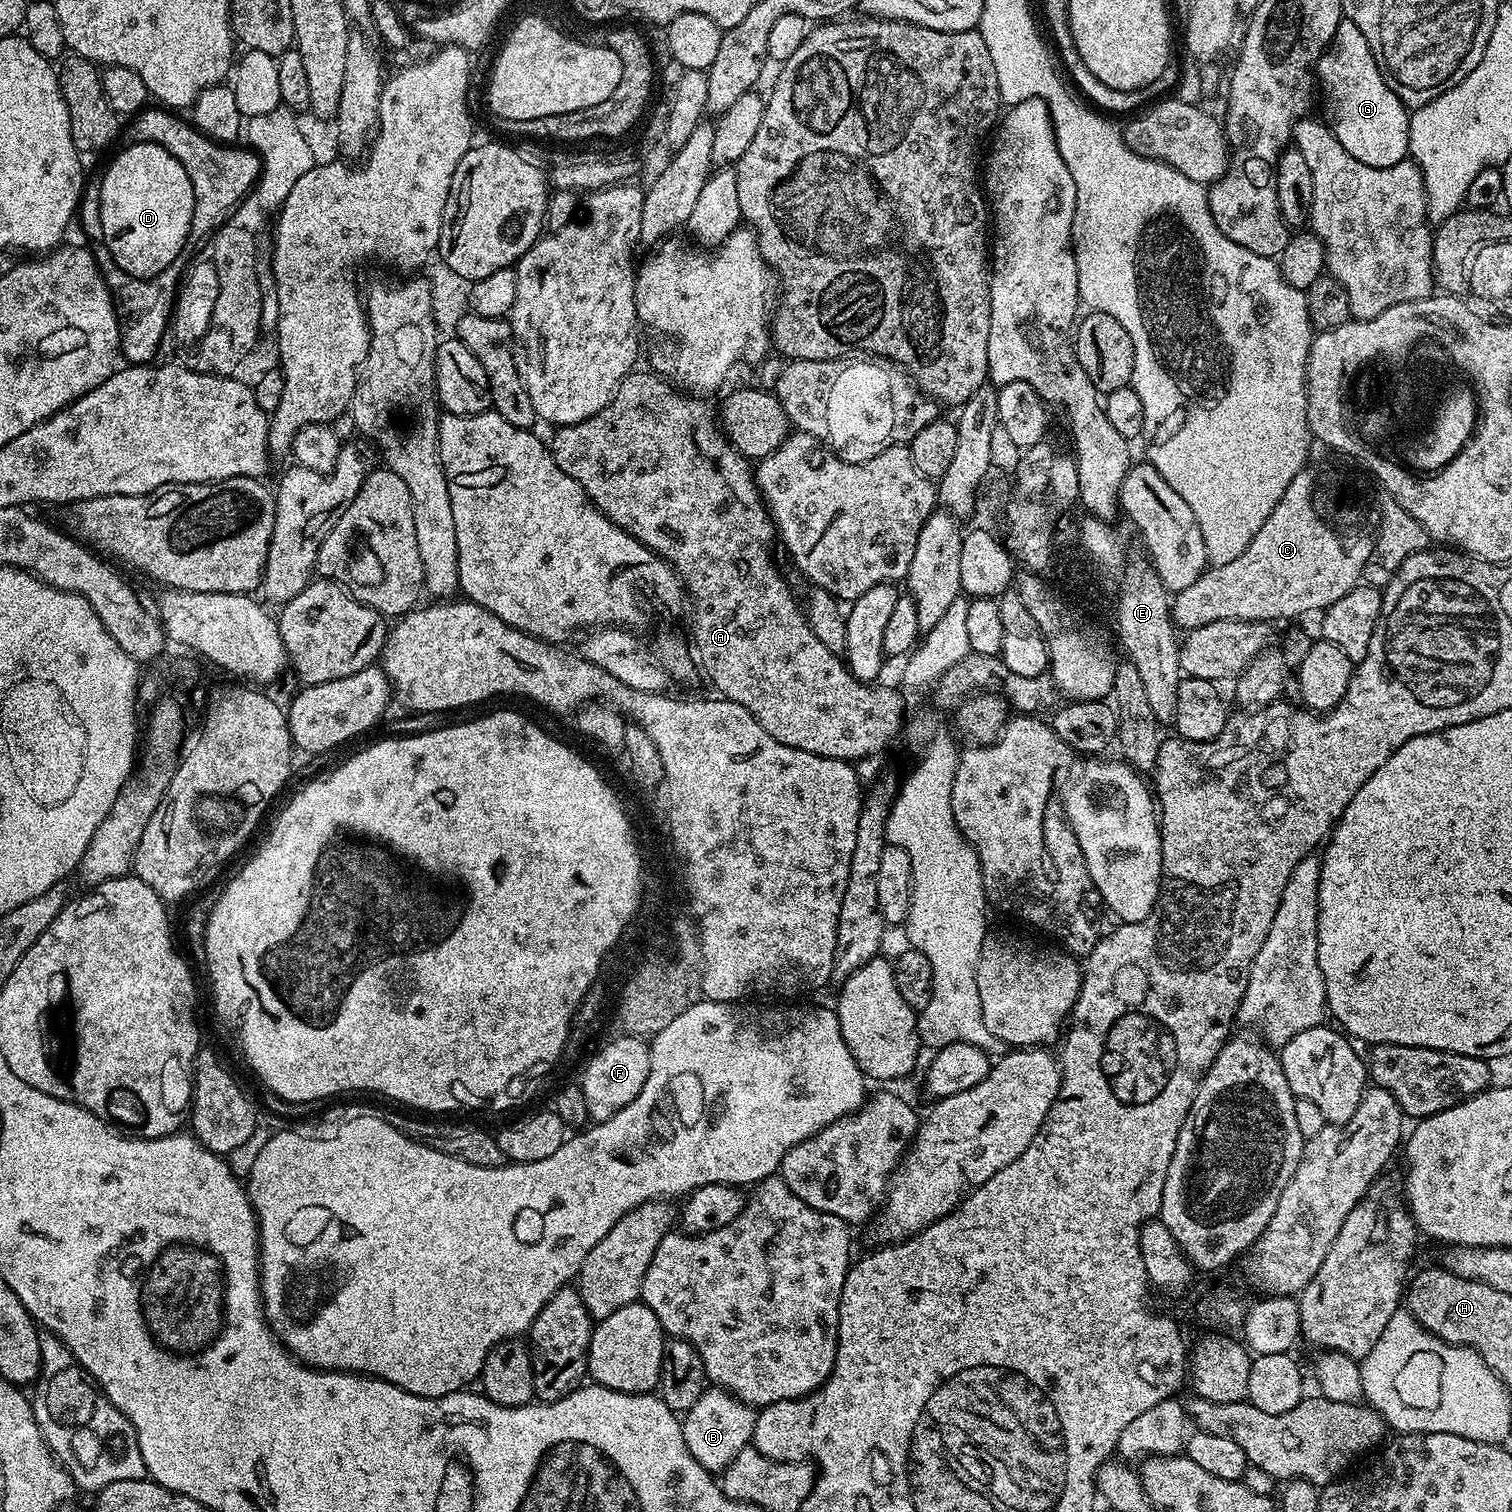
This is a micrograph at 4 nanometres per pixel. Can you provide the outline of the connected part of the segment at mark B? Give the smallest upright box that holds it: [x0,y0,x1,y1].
[682,1386,757,1474]

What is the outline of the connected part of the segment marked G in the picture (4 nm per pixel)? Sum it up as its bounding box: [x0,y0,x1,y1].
[1314,18,1409,168]

